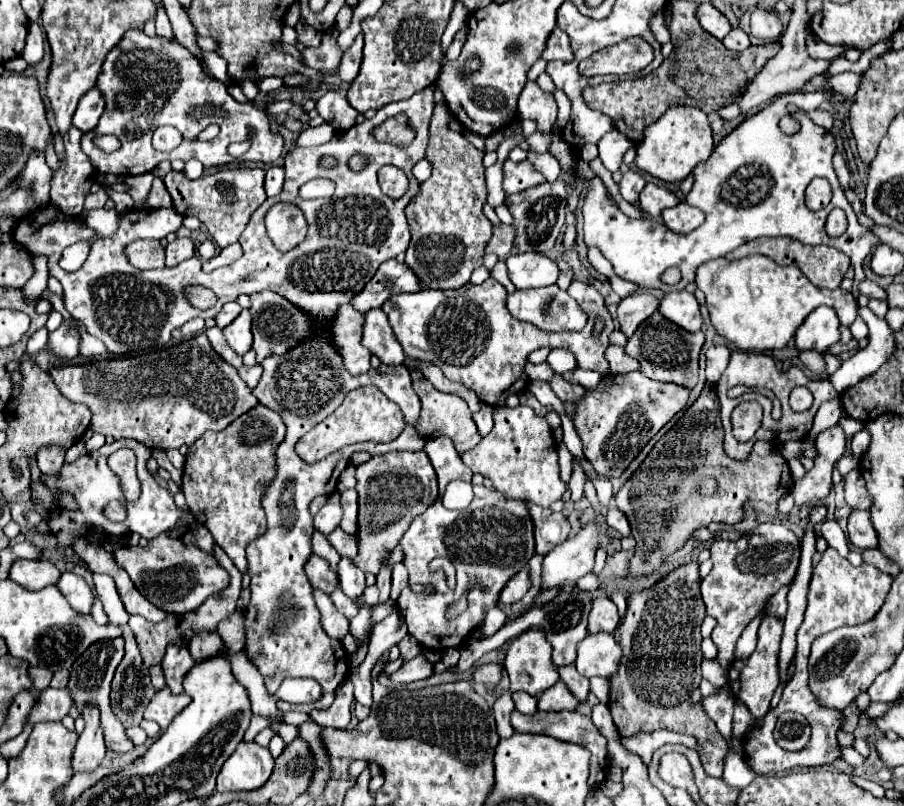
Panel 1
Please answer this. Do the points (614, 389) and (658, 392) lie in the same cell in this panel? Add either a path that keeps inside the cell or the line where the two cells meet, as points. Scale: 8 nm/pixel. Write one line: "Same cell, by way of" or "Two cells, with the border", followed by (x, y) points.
Same cell, by way of (642, 394)

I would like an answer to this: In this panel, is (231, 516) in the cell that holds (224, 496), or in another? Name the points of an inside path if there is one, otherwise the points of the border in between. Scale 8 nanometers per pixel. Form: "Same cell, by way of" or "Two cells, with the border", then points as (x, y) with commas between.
Same cell, by way of (231, 513)

